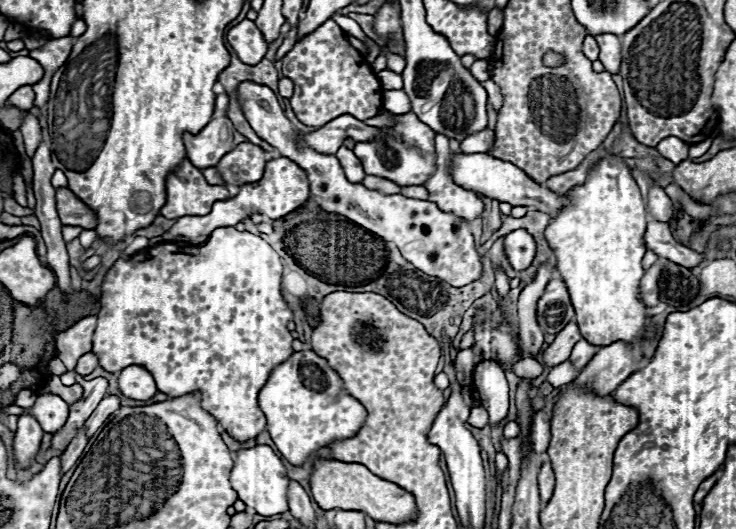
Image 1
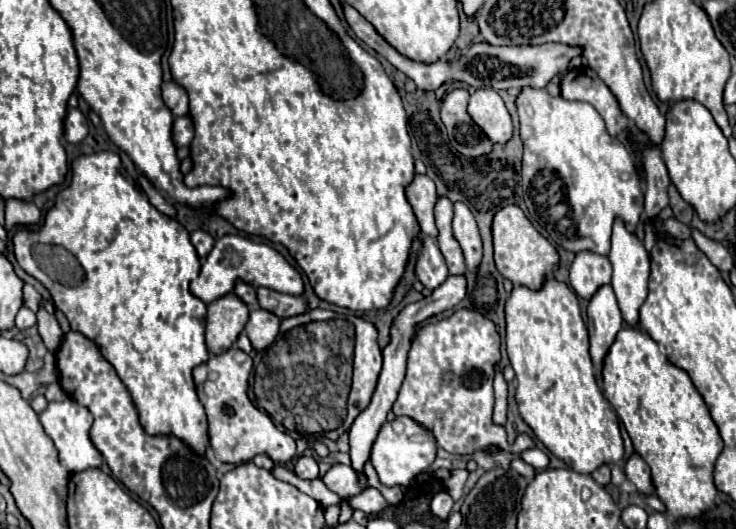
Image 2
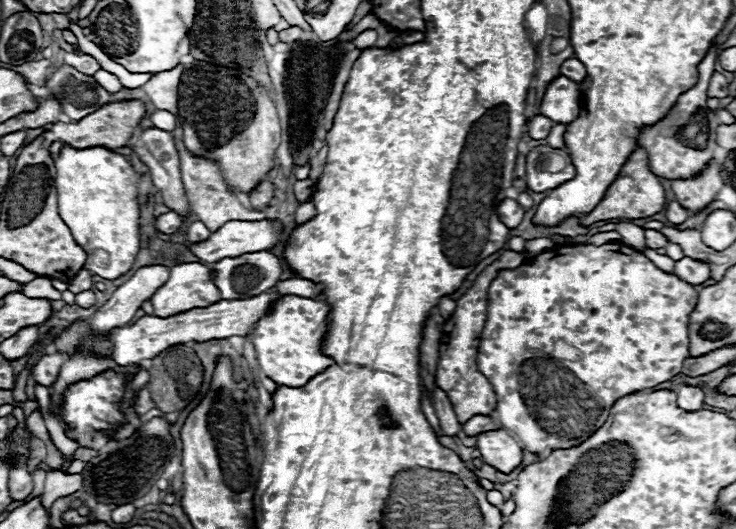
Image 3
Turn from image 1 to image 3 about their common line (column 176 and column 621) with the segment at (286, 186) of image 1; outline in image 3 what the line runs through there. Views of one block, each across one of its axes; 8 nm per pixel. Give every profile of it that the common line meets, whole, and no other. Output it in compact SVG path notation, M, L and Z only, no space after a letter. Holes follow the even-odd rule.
M616 222L614 224L614 232L618 232L622 236L622 240L628 244L628 246L634 246L634 248L642 248L646 242L644 242L644 230L632 222Z

